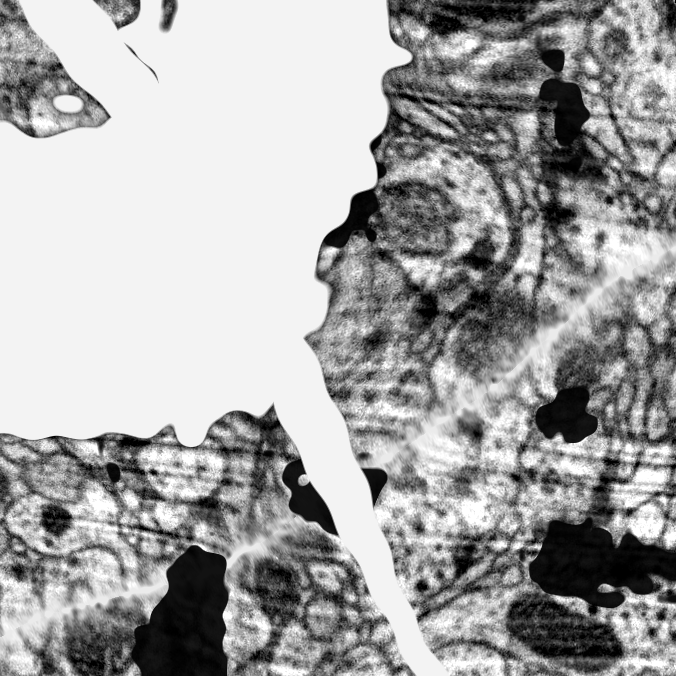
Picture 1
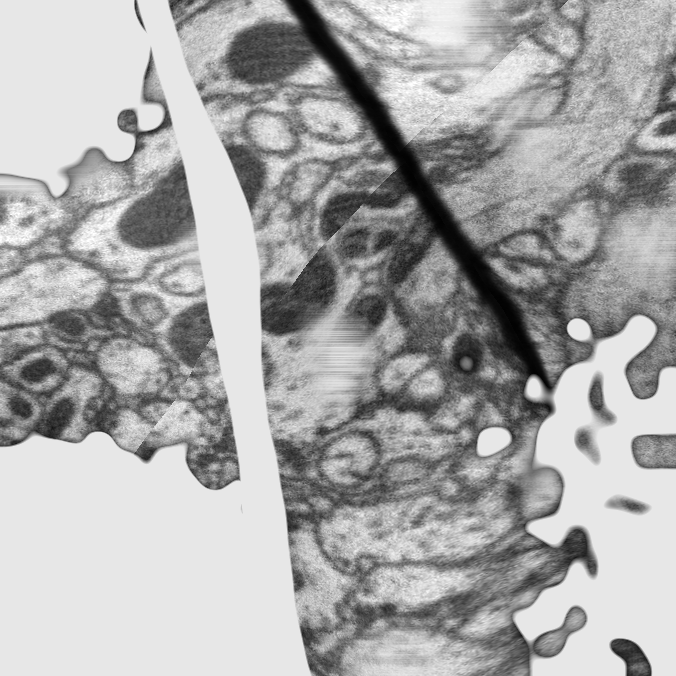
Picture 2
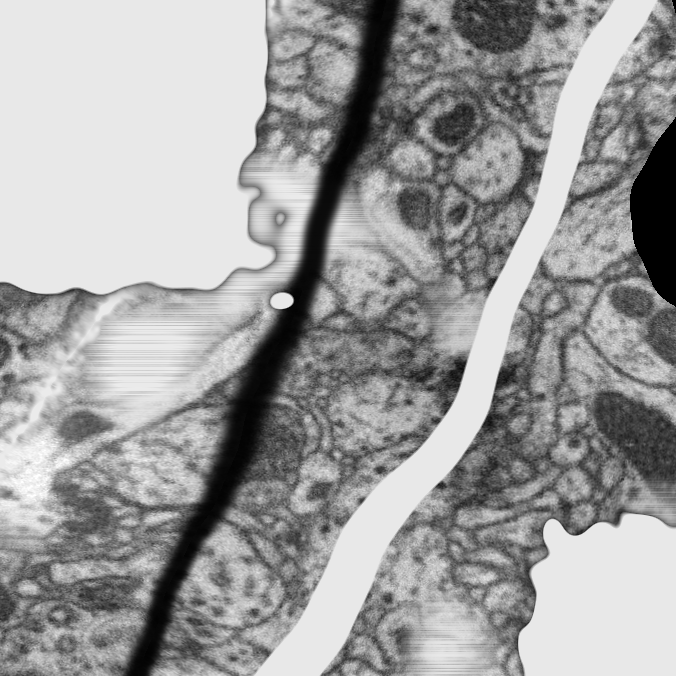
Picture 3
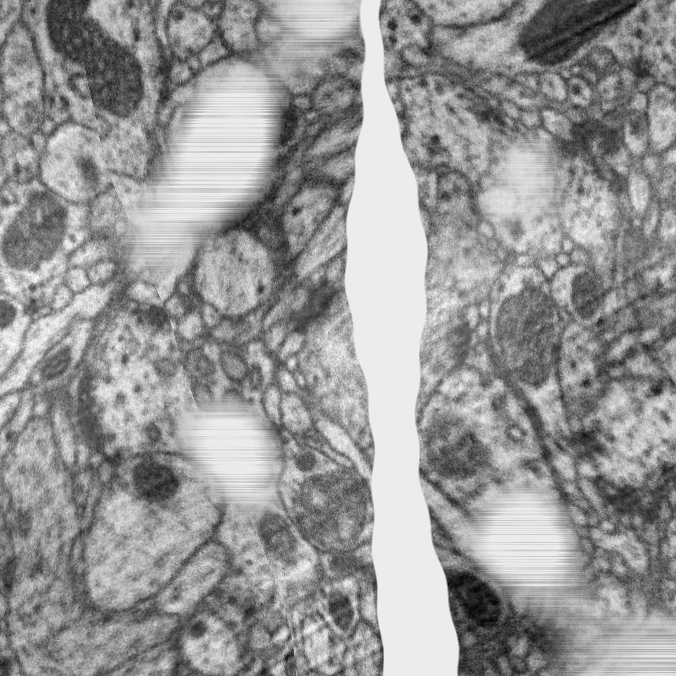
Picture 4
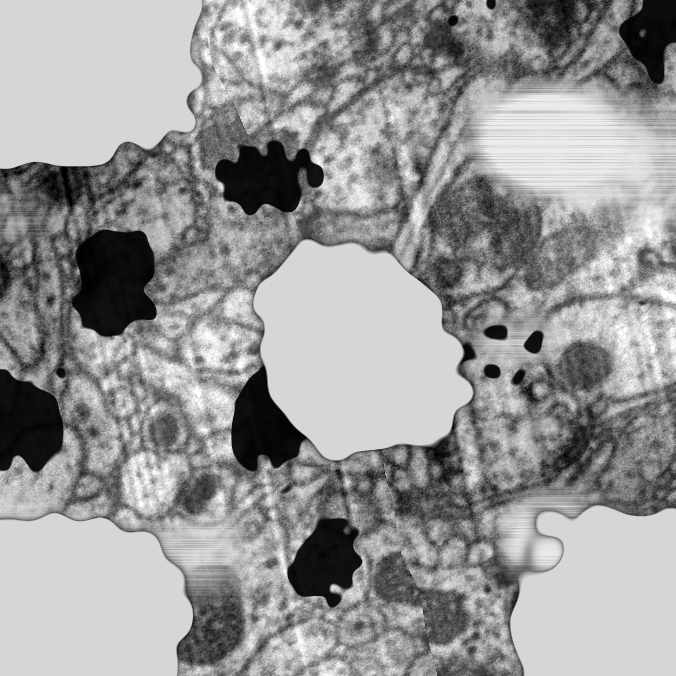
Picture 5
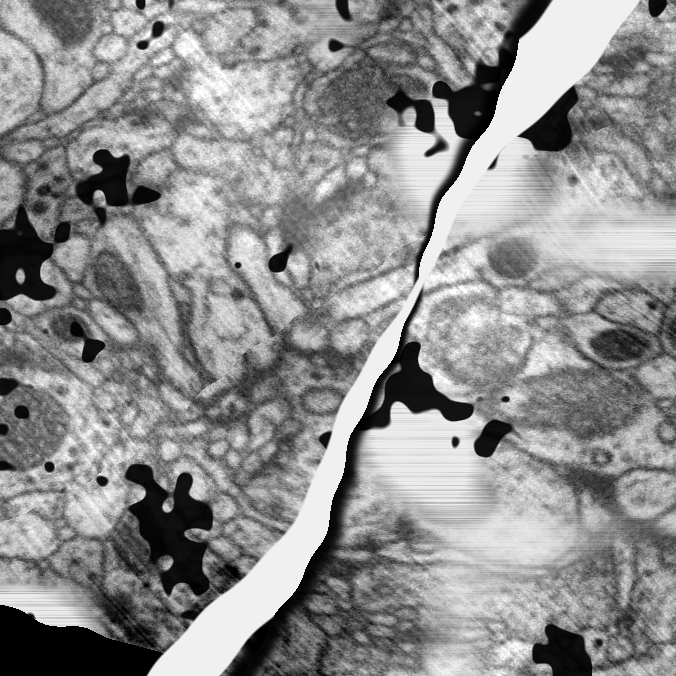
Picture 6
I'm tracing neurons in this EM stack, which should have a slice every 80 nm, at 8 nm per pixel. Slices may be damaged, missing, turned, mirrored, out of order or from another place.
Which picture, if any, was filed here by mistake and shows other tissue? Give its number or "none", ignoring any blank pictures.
2

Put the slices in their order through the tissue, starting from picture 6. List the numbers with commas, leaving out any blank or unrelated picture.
6, 3, 5, 4, 1

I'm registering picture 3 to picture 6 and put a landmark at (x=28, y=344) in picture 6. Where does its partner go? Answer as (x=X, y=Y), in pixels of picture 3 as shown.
(x=503, y=95)

